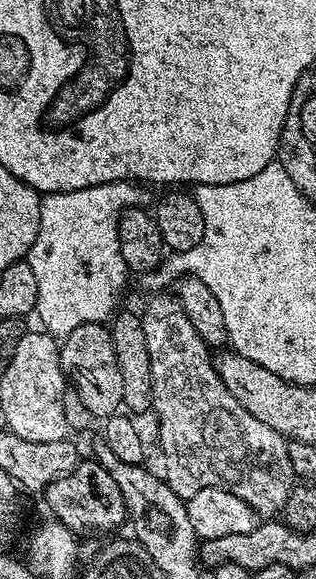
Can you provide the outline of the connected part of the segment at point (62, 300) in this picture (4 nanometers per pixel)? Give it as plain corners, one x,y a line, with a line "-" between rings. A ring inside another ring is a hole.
112,181
95,187
83,187
79,191
47,193
42,196
39,211
39,235
29,248
27,260
35,271
35,283
39,283
39,295
35,317
41,320
40,328
54,338
63,339
75,327
83,323
105,323
118,312
117,300
125,289
127,270
119,251
119,223
127,209
144,206
142,186
132,181

